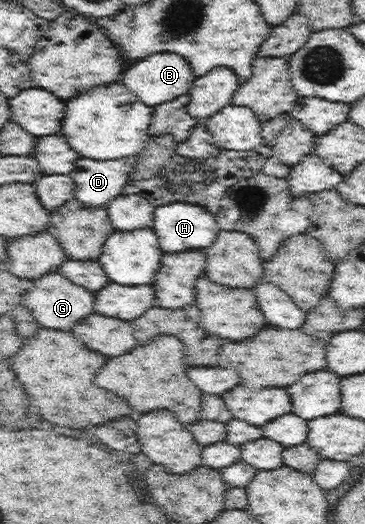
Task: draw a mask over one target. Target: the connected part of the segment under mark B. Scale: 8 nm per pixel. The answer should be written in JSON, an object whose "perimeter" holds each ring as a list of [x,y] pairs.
{"perimeter":[[[163,51],[131,61],[125,71],[123,84],[129,90],[133,90],[139,96],[139,100],[145,102],[147,106],[159,106],[159,104],[165,104],[169,100],[175,100],[175,98],[187,94],[193,88],[195,78],[197,76],[195,76],[191,64],[181,54]]]}

